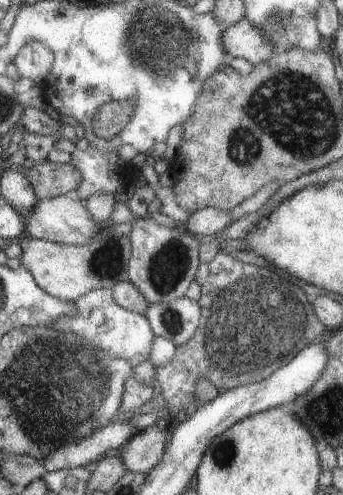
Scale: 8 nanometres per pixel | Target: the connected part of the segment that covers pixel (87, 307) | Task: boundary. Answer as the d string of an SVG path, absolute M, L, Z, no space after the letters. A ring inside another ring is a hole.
M90 289L89 292L82 294L73 301L73 306L75 306L73 316L61 316L55 322L43 324L43 326L59 330L59 332L77 334L83 340L87 340L93 348L99 348L99 350L103 350L103 352L107 352L111 356L127 360L129 366L133 368L139 362L147 360L149 346L151 346L154 338L153 332L151 332L151 327L144 314L117 306L111 296L111 289Z

